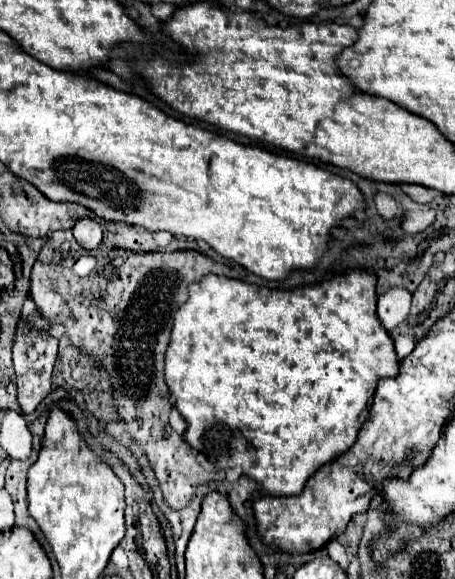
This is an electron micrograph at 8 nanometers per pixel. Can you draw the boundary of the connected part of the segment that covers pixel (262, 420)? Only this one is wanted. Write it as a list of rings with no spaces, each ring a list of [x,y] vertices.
[[[352,268],[350,272],[336,276],[328,282],[298,286],[292,290],[272,290],[232,280],[226,276],[206,274],[200,282],[194,282],[190,286],[188,302],[182,304],[182,308],[178,308],[174,316],[172,342],[170,348],[166,350],[166,384],[176,400],[174,404],[176,410],[182,412],[182,416],[188,422],[186,442],[192,446],[194,452],[202,452],[210,462],[214,462],[222,470],[240,466],[246,476],[254,478],[264,490],[272,492],[274,496],[300,494],[306,480],[314,472],[318,472],[324,464],[330,464],[334,458],[346,454],[358,436],[360,416],[368,408],[368,402],[374,396],[378,380],[396,378],[398,372],[400,372],[400,362],[394,350],[394,340],[380,324],[380,318],[376,314],[376,274],[364,268]]]

